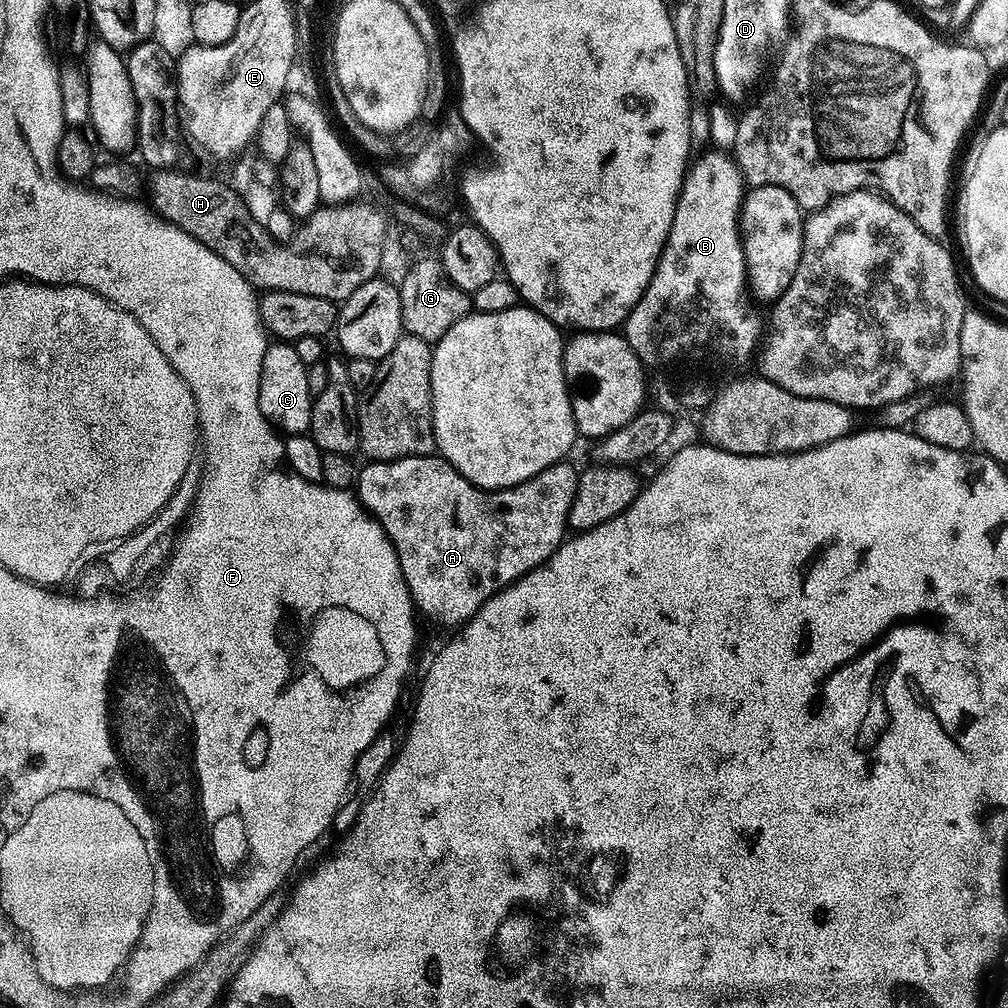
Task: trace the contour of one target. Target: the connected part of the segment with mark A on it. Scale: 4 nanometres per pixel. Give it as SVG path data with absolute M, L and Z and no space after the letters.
M439 454L403 456L400 460L365 463L365 468L363 465L359 469L355 491L360 503L392 539L413 605L440 624L460 626L495 592L501 592L539 564L545 564L564 543L569 531L570 506L580 481L578 468L568 463L550 466L513 488L489 490L474 486Z

